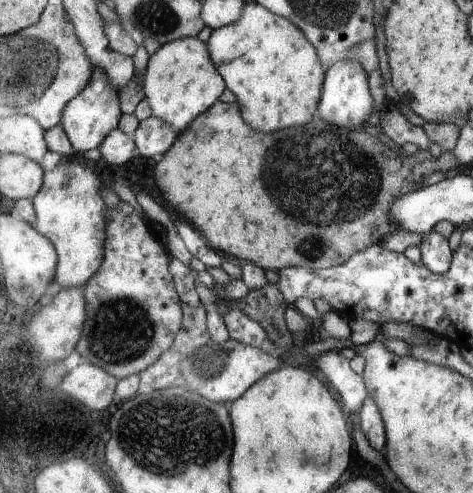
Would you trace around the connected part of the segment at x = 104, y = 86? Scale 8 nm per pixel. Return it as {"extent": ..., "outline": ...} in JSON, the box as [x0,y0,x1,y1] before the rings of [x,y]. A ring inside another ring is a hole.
{"extent":[60,67,122,155],"outline":[[[96,67],[87,88],[82,93],[77,94],[64,108],[60,123],[62,123],[76,154],[83,155],[88,150],[98,148],[103,144],[108,134],[118,126],[122,111],[119,93],[102,68]]]}

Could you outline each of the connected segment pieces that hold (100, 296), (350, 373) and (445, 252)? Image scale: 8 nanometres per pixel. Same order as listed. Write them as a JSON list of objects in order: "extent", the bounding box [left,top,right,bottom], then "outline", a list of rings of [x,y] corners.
[{"extent":[76,202,183,379],"outline":[[[125,202],[117,210],[112,210],[106,230],[103,264],[84,287],[85,299],[88,302],[86,326],[76,350],[81,354],[83,361],[101,366],[117,379],[125,379],[147,369],[171,348],[176,334],[183,328],[183,310],[180,310],[180,298],[174,290],[174,282],[168,272],[170,256],[154,240],[154,234],[150,232],[150,224],[146,224],[144,214],[138,216]]]},{"extent":[311,350,367,413],"outline":[[[329,350],[320,353],[311,362],[336,388],[344,402],[344,410],[358,413],[367,397],[367,388],[363,378],[350,367],[350,361],[339,351]]]},{"extent":[420,231,454,274],"outline":[[[431,231],[420,244],[421,261],[436,274],[445,273],[451,265],[454,254],[450,249],[448,238],[438,231]]]}]

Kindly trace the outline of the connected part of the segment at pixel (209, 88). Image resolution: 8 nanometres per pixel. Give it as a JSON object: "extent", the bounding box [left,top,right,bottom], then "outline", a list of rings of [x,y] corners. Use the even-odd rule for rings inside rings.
{"extent":[142,37,226,130],"outline":[[[186,37],[160,45],[149,56],[148,65],[143,72],[142,85],[145,95],[156,115],[167,122],[174,130],[184,130],[202,116],[218,101],[226,90],[226,82],[220,70],[208,54],[206,44],[198,37]]]}

